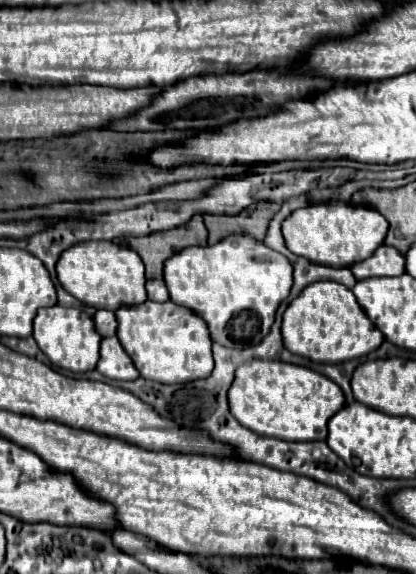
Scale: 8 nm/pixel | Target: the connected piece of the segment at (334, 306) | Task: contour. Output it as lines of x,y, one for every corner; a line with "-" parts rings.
331,280
309,284
287,306
283,314
281,334
283,334
283,346
289,352
323,364
341,364
353,358
361,358
377,350
383,342
383,334
365,316
353,292
347,286

